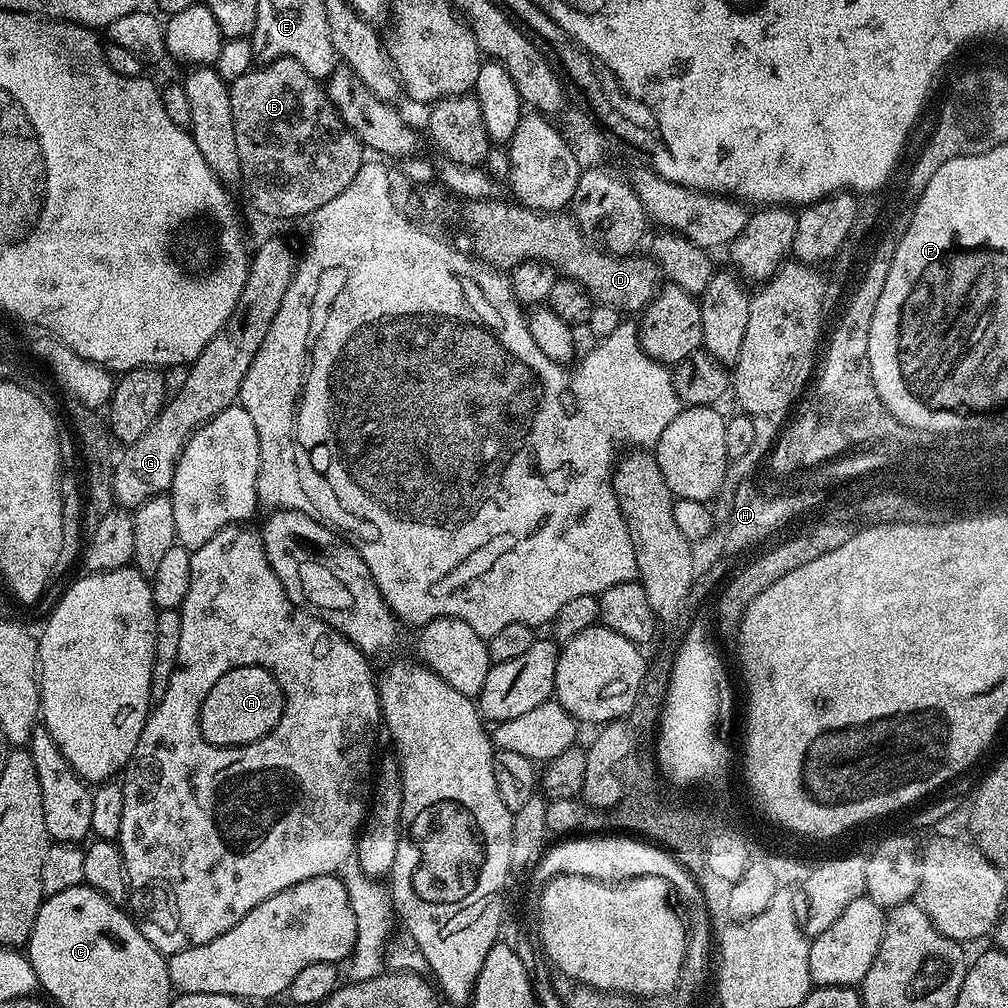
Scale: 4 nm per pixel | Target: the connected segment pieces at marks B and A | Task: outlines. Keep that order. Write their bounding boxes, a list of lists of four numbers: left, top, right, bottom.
[[228,56,366,220],[198,666,288,750]]

